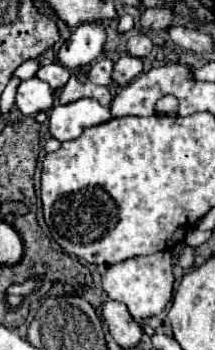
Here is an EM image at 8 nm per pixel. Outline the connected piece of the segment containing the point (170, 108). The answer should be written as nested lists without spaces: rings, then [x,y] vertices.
[[[163,96],[163,98],[159,100],[157,112],[159,112],[159,114],[175,114],[175,112],[177,112],[177,98],[175,98],[175,96]]]

